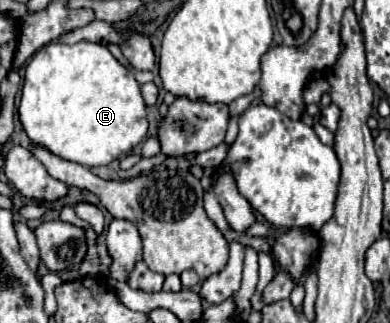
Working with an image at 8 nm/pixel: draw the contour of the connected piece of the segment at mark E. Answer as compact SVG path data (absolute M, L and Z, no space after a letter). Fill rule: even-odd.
M47 43L29 61L19 119L33 143L61 159L99 167L125 157L147 133L147 105L133 71L121 65L103 43Z

